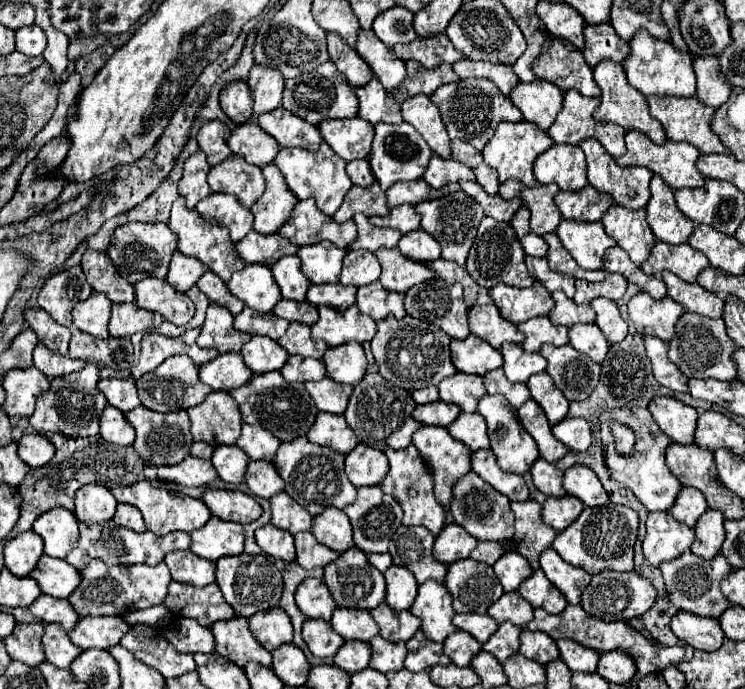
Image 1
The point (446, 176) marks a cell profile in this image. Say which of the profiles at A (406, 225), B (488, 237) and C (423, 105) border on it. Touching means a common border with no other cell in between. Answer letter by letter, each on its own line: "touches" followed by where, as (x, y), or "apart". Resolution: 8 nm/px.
A: apart
B: apart
C: touches (440, 156)

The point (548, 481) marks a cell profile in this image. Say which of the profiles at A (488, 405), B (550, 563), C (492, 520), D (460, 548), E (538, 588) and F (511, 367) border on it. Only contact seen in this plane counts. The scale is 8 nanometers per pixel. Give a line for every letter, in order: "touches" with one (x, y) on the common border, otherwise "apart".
A: touches (532, 463)
B: apart
C: apart
D: apart
E: apart
F: apart

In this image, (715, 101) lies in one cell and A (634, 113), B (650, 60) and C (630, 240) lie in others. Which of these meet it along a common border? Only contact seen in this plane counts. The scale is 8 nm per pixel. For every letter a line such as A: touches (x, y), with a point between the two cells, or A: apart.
A: apart
B: touches (695, 76)
C: apart

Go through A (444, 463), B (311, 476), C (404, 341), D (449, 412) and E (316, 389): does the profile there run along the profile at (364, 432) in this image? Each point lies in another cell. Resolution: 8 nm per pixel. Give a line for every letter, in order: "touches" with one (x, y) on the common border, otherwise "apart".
A: touches (413, 434)
B: apart
C: touches (393, 382)
D: touches (414, 418)
E: touches (348, 399)

